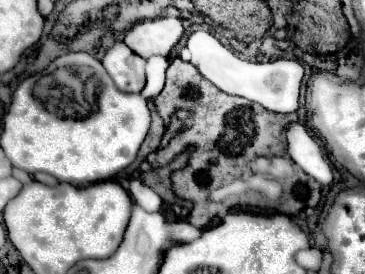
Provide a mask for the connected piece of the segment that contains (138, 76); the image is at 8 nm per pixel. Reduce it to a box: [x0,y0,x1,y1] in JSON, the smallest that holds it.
[102,41,146,93]

